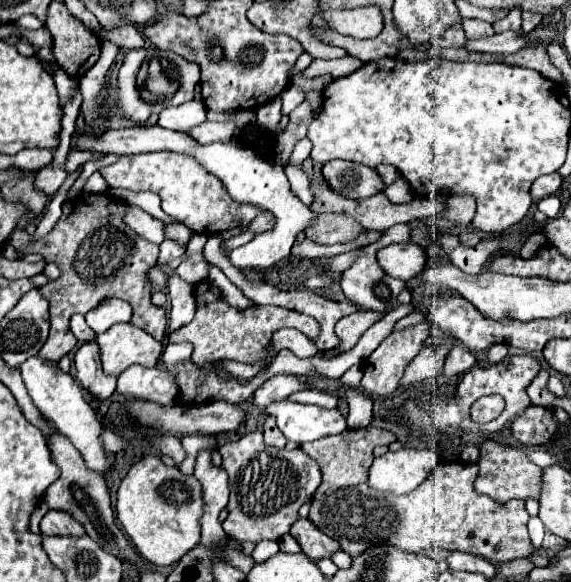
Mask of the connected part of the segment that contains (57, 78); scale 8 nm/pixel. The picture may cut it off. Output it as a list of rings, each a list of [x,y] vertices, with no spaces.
[[[48,64],[48,68],[50,68],[50,74],[54,76],[54,82],[56,82],[56,88],[60,94],[60,108],[64,108],[68,104],[68,100],[72,98],[72,94],[78,90],[78,80],[66,76],[66,72],[54,64]]]

